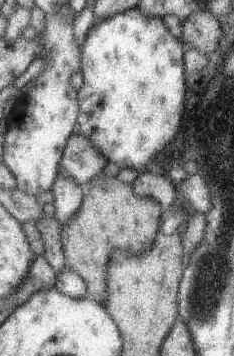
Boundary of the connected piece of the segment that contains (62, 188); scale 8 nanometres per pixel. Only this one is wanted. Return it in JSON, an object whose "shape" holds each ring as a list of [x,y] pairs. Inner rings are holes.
{"shape":[[[59,173],[51,190],[54,193],[55,217],[60,227],[67,226],[77,216],[83,204],[83,189],[84,187]]]}

